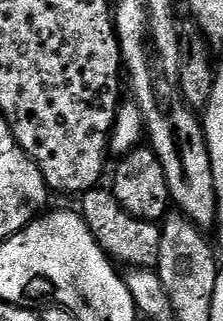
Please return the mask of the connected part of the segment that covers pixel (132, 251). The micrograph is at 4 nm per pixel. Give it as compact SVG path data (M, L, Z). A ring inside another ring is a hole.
M98 187L88 189L80 194L79 212L87 227L93 232L93 237L101 250L114 262L122 261L125 267L148 269L156 266L159 255L161 225L152 221L144 221L131 215L113 198L108 188Z

